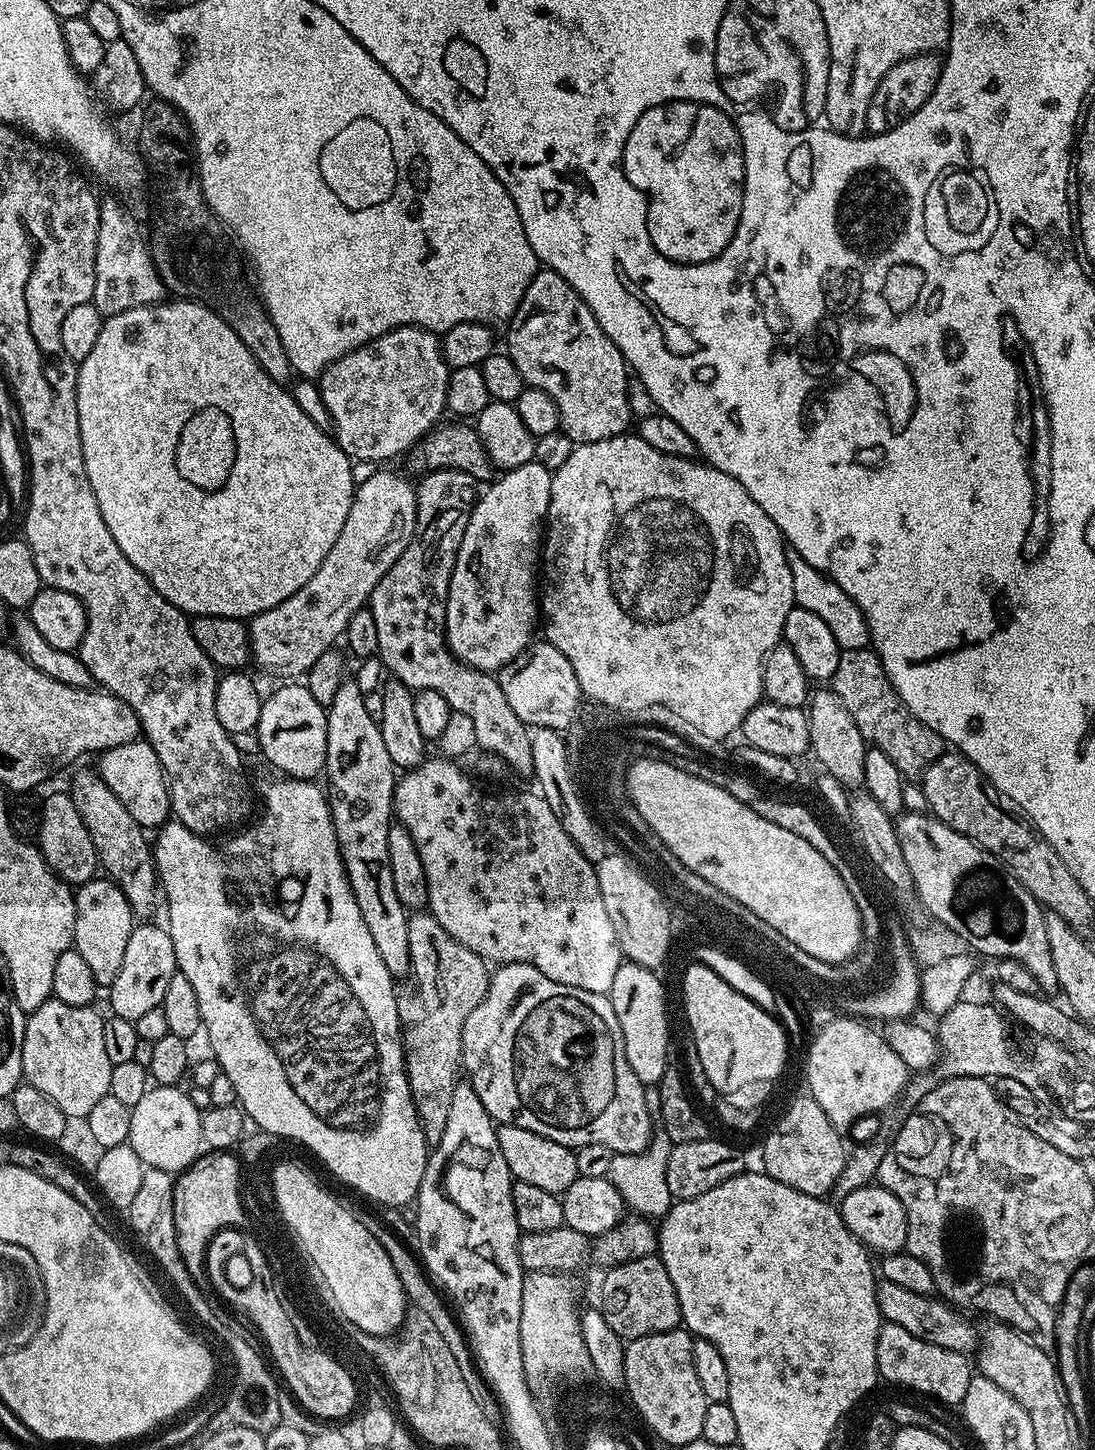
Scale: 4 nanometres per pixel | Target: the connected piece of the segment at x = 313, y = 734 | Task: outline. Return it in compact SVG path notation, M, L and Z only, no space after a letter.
M288 682L285 688L272 692L263 697L260 706L260 717L254 729L254 736L260 739L260 748L264 756L277 768L277 773L294 780L317 779L316 775L324 772L326 762L326 722L328 714L325 705L314 702L314 694L303 683Z

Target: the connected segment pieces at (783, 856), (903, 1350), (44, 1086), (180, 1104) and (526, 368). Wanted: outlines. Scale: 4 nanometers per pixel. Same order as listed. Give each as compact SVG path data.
M636 758L627 765L626 781L628 799L632 801L633 806L649 824L650 830L673 852L673 856L682 862L682 866L688 867L694 874L698 874L700 878L710 882L723 894L734 898L735 902L740 902L742 906L746 906L746 909L758 915L762 922L772 926L782 938L790 938L790 942L794 946L798 946L800 950L812 956L813 961L819 962L821 960L822 963L826 964L824 966L843 965L845 962L851 961L861 951L860 935L862 937L865 935L866 928L861 921L858 906L854 902L854 894L850 894L842 874L838 874L838 870L834 866L830 866L830 862L826 862L826 858L822 858L822 854L818 854L818 850L814 850L814 846L810 846L810 842L806 842L806 838L798 838L798 834L790 834L790 830L782 830L782 826L774 826L774 822L766 822L766 818L762 818L762 814L755 812L751 804L738 802L738 798L734 798L734 794L726 794L726 790L711 785L710 782L706 782L694 774L686 774L683 766L670 762Z
M887 1322L880 1325L876 1370L881 1381L889 1380L892 1384L901 1384L904 1388L925 1392L944 1404L956 1406L963 1405L966 1390L970 1390L970 1382L974 1375L973 1365L965 1353L942 1350L942 1346L922 1342L922 1338L914 1338L914 1334L902 1330L902 1326L894 1326Z
M53 998L42 1002L38 1010L27 1013L24 1022L23 1079L38 1090L42 1090L42 1094L46 1094L46 1098L50 1098L50 1102L54 1102L54 1106L58 1106L58 1110L62 1110L62 1114L69 1118L88 1117L90 1110L94 1110L95 1104L101 1098L109 1096L110 1070L113 1064L106 1054L102 1035L105 1017L99 1016L94 1009L95 1007L92 1006L66 1006L66 1002Z
M152 1086L142 1098L131 1108L130 1134L128 1135L129 1146L138 1154L138 1158L144 1165L158 1170L166 1170L173 1174L179 1174L189 1168L202 1152L202 1141L200 1138L200 1114L190 1102L187 1091L180 1086Z
M537 271L506 331L506 355L514 362L514 366L518 366L518 374L522 374L527 387L546 390L546 394L554 398L561 431L572 440L571 443L577 445L604 441L606 438L621 436L629 429L627 426L632 422L628 396L630 370L625 358L598 325L585 300L557 272Z

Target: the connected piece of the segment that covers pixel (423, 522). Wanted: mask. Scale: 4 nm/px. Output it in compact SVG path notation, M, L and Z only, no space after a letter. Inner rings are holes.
M439 468L437 472L428 472L419 477L416 490L416 534L406 550L386 570L382 582L374 586L372 597L366 607L372 611L374 626L378 629L378 659L385 669L388 668L393 677L405 681L409 688L416 692L434 690L446 698L453 712L470 714L470 722L474 722L474 738L477 745L489 756L497 756L520 776L532 776L532 737L529 725L520 721L518 714L510 710L510 702L506 702L506 694L502 694L502 686L495 675L479 672L469 668L453 656L448 649L448 637L444 635L446 622L446 606L448 605L448 587L454 574L454 566L458 558L458 550L462 546L462 534L466 534L466 526L470 522L472 506L478 499L478 481L476 477L462 470Z

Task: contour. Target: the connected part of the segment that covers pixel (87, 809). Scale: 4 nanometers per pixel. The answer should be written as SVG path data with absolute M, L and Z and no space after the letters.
M99 771L80 772L72 780L70 795L74 806L78 806L78 814L82 814L82 822L86 830L90 830L90 838L94 842L96 859L99 867L106 871L107 879L112 880L126 894L126 902L130 906L133 917L148 918L156 908L158 900L158 877L156 862L152 858L150 840L145 829L140 827L134 818L130 818L130 810L118 802L114 790L102 782Z

